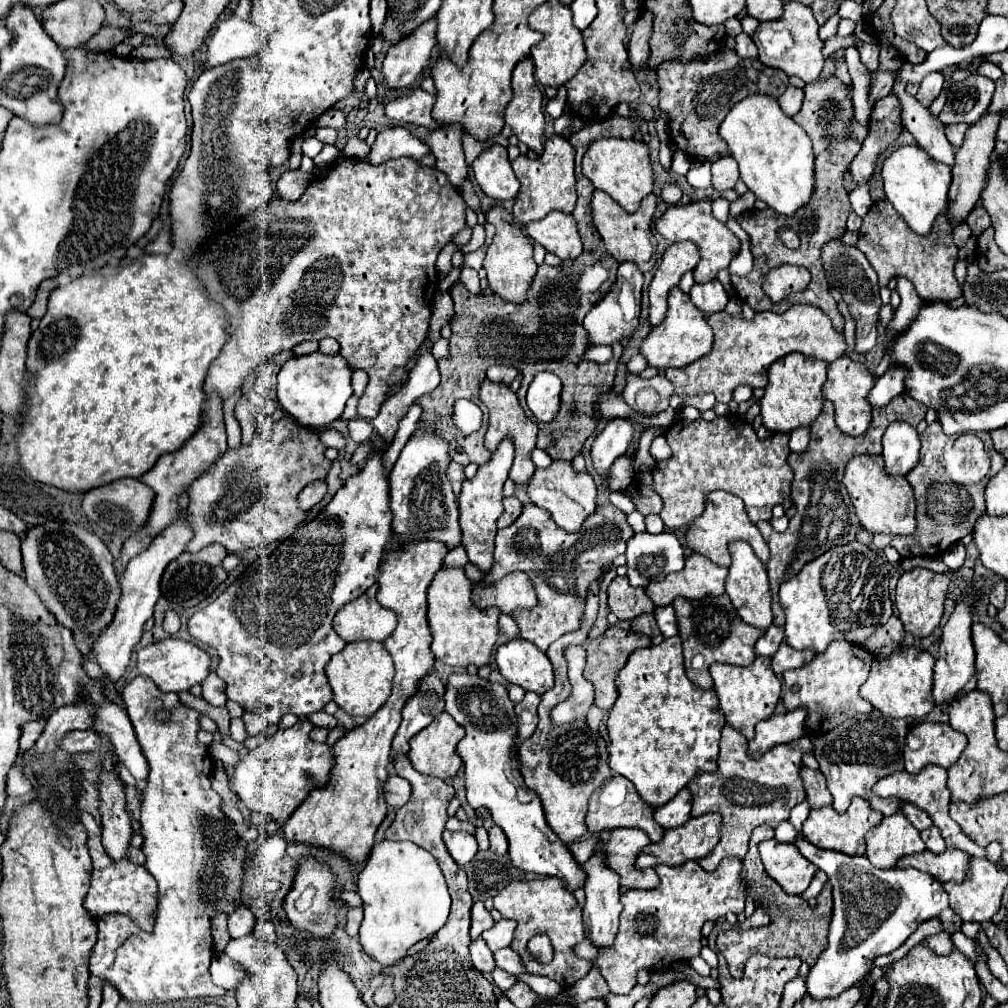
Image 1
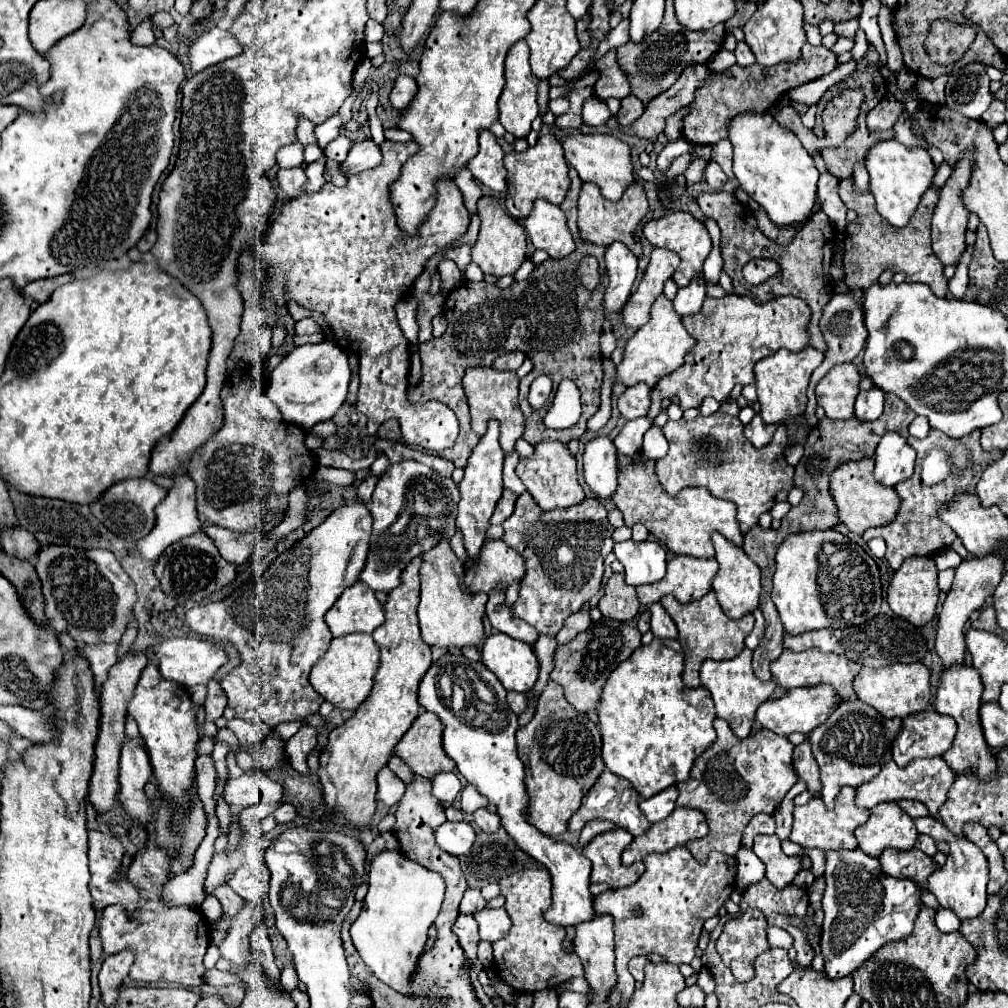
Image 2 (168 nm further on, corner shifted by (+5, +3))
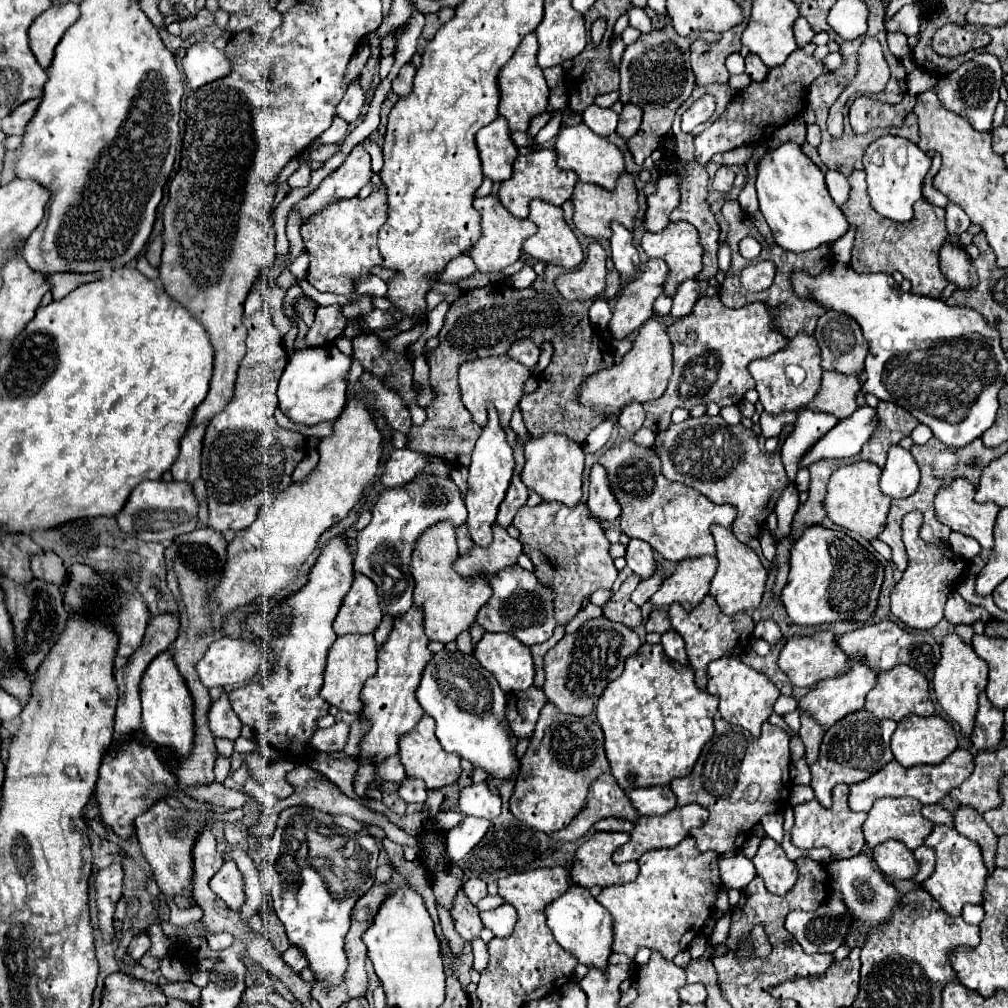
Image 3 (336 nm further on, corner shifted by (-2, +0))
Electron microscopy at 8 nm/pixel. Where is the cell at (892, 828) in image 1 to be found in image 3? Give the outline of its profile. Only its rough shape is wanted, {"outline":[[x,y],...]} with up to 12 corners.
{"outline":[[914,798],[876,800],[862,826],[870,848],[890,838],[910,850],[934,824]]}

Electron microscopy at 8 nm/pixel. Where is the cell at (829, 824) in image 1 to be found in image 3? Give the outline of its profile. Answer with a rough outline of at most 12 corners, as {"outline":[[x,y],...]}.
{"outline":[[848,784],[832,808],[794,806],[792,844],[830,848],[834,860],[864,848],[866,814],[848,808]]}

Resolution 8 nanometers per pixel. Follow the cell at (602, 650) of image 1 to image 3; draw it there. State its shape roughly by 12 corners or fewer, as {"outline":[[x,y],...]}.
{"outline":[[604,616],[544,656],[542,690],[588,716],[636,654],[638,636]]}

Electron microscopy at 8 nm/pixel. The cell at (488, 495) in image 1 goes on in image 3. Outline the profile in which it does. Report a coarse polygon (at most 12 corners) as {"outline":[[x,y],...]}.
{"outline":[[488,406],[468,466],[466,526],[478,546],[514,472],[512,448]]}

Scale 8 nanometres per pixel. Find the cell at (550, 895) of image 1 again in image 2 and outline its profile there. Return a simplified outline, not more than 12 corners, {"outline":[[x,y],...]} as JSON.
{"outline":[[551,875],[499,881],[513,925],[495,975],[519,991],[583,977],[567,931],[549,923]]}

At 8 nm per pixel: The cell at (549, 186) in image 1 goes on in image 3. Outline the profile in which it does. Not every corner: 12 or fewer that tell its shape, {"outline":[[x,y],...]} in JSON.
{"outline":[[552,148],[516,158],[498,190],[502,206],[528,216],[534,198],[562,206],[578,176]]}

